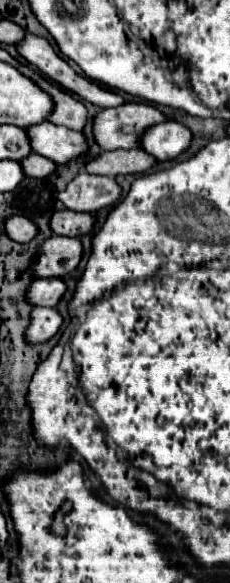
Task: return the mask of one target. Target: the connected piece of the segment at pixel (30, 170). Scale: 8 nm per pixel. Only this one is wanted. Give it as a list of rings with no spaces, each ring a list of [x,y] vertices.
[[[29,154],[25,160],[21,160],[21,166],[29,178],[47,178],[57,172],[57,166],[47,158],[41,158],[41,154]]]

